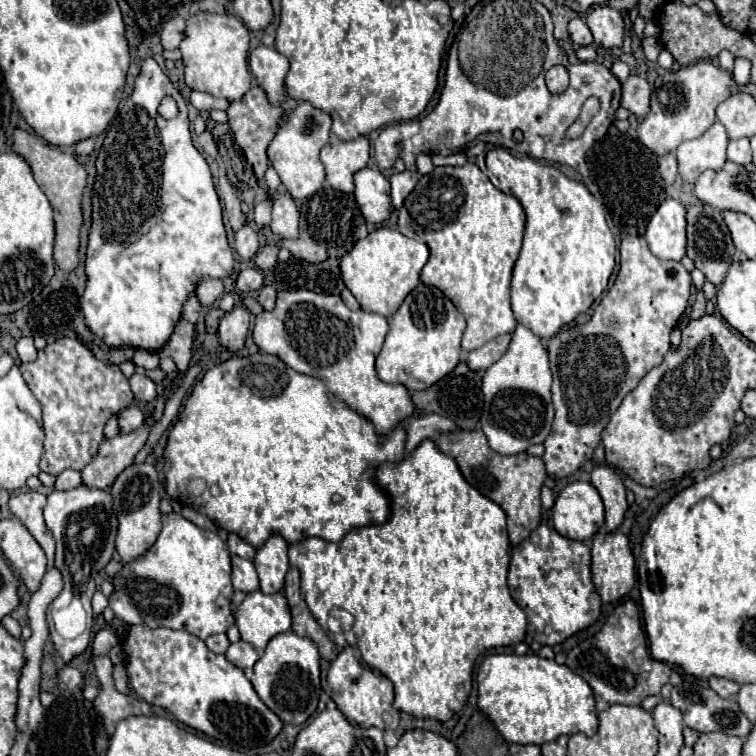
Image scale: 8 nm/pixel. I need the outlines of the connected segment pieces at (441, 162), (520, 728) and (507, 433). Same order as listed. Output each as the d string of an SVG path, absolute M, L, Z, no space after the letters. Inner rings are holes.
M462 152L452 154L452 156L438 156L438 154L434 154L432 162L434 162L434 166L462 166L466 162L466 156Z
M490 654L478 668L478 710L496 726L500 736L508 744L544 744L562 734L586 734L594 736L598 730L598 712L594 708L592 688L570 668L556 664L554 660L540 658L536 654Z
M516 326L512 332L512 342L506 354L494 362L484 378L484 408L482 408L482 430L488 438L490 448L498 454L518 454L532 444L542 444L550 434L554 408L550 400L552 374L548 364L548 352L544 350L540 338L524 326Z

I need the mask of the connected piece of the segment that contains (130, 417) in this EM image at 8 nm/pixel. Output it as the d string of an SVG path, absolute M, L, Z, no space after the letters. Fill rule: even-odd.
M128 406L126 410L122 410L122 412L118 414L118 424L120 424L120 432L122 432L122 434L140 428L142 422L144 422L144 414L142 414L142 410L136 408L136 406Z

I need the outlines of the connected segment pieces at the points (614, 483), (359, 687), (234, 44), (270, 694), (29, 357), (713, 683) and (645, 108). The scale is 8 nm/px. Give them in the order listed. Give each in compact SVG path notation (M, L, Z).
M596 464L592 470L592 484L600 492L606 508L606 530L612 532L620 526L624 512L628 510L626 488L616 474L616 470L608 464Z
M344 648L338 658L330 664L328 670L328 694L340 708L340 712L350 720L350 724L358 724L362 728L376 726L380 730L396 730L398 728L398 712L392 708L394 702L394 684L380 672L368 668L354 648Z
M198 12L186 20L186 38L180 44L184 60L184 80L192 90L210 92L214 96L224 96L226 100L238 100L250 88L248 72L248 50L250 50L250 32L230 14L210 14Z
M292 630L274 636L260 660L244 672L258 692L260 700L272 712L280 712L278 718L284 724L298 726L314 714L320 696L320 654L310 638L302 638Z
M22 336L18 342L16 342L16 352L20 356L22 362L32 362L36 358L36 346L34 346L34 340L30 336Z
M710 678L708 684L722 698L730 698L730 696L734 696L740 690L738 682L732 682L732 680L726 680L726 678Z
M632 74L622 82L622 106L638 118L644 118L650 112L650 84L646 78Z

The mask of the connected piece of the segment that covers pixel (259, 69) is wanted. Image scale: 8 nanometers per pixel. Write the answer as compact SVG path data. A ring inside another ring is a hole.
M258 46L249 55L249 67L258 80L258 86L266 92L270 104L284 104L284 80L288 74L288 60L268 46Z

